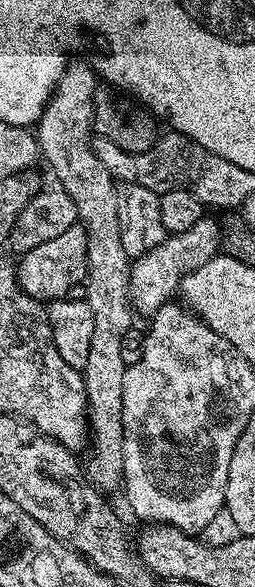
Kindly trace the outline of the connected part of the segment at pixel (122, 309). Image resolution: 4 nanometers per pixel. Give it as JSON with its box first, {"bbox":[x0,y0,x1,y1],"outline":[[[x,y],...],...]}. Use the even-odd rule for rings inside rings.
{"bbox":[36,67,132,494],"outline":[[[69,67],[58,81],[49,103],[42,109],[36,125],[37,147],[54,167],[54,176],[62,191],[76,202],[78,223],[86,231],[86,281],[84,299],[92,310],[92,350],[88,350],[88,366],[84,370],[88,420],[92,425],[95,456],[85,461],[84,476],[99,492],[111,494],[123,487],[124,477],[124,426],[122,425],[122,399],[124,374],[128,365],[120,358],[120,342],[132,326],[130,302],[130,265],[132,258],[124,254],[120,242],[120,199],[116,180],[104,162],[97,156],[92,143],[94,126],[94,91],[100,86],[93,68]]]}

